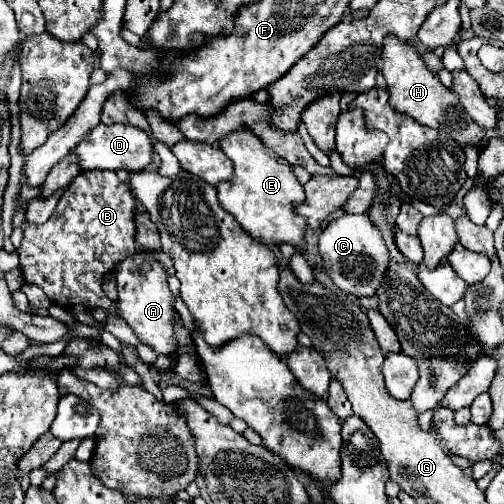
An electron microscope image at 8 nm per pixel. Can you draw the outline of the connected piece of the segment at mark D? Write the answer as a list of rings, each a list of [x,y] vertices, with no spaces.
[[[98,125],[96,129],[92,129],[92,133],[88,133],[88,137],[84,137],[84,141],[74,149],[74,153],[80,157],[80,165],[82,169],[126,169],[130,173],[142,171],[154,155],[152,149],[152,141],[146,135],[146,131],[136,129],[132,125]]]

